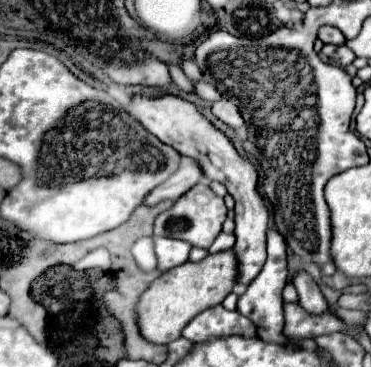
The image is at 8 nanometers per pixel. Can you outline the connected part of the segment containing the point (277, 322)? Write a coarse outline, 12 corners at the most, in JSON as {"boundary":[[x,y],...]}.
{"boundary":[[267,230],[262,272],[238,298],[238,312],[282,332],[286,242]]}

